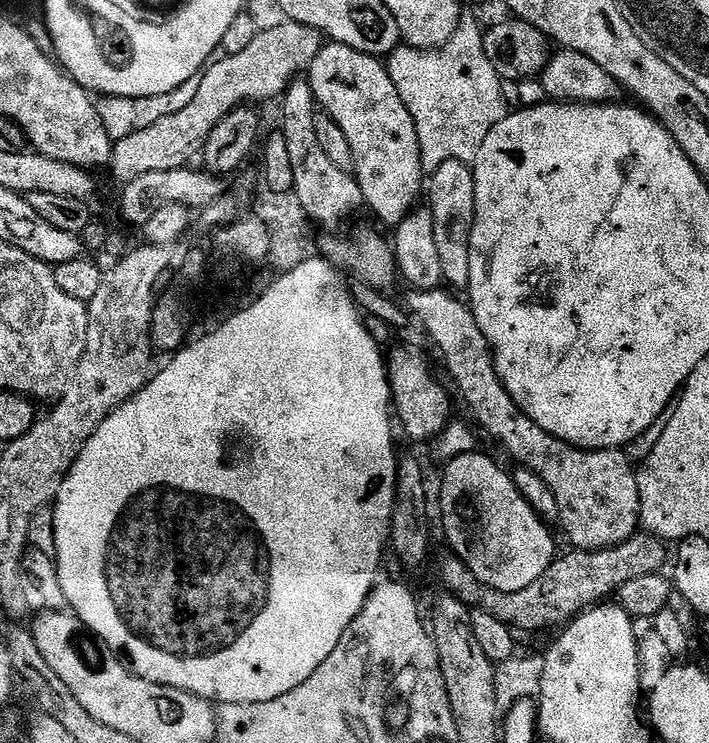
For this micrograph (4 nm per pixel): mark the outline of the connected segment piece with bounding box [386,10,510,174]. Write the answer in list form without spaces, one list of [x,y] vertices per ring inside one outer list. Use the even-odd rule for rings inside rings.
[[[464,10],[460,14],[458,30],[454,30],[450,42],[441,48],[397,46],[392,55],[387,57],[386,67],[390,78],[406,110],[410,110],[410,118],[414,118],[420,143],[420,161],[424,163],[425,173],[436,172],[444,162],[451,159],[475,161],[482,142],[486,142],[486,134],[490,134],[490,130],[494,130],[494,126],[498,126],[498,122],[502,122],[510,111],[510,105],[504,101],[505,85],[494,66],[490,66],[490,58],[486,58],[484,33],[481,21],[471,10]]]

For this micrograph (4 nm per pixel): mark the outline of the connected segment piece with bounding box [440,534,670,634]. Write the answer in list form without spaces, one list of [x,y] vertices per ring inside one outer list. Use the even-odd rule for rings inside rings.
[[[637,534],[626,542],[615,544],[609,548],[599,548],[597,552],[568,550],[568,553],[553,560],[552,564],[538,578],[538,582],[530,582],[526,590],[503,592],[494,590],[483,584],[477,576],[463,564],[460,557],[448,554],[440,564],[440,576],[444,584],[457,596],[461,605],[469,609],[480,609],[500,619],[517,633],[544,632],[547,628],[559,629],[567,626],[582,612],[587,612],[615,597],[626,582],[634,578],[642,578],[646,574],[654,574],[663,569],[664,559],[669,559],[670,552],[665,541],[651,534]]]

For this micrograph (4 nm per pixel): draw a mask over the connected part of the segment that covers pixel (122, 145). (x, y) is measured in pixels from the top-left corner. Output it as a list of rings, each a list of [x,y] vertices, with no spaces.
[[[287,22],[274,30],[257,31],[246,50],[233,56],[225,55],[224,60],[217,59],[203,69],[198,94],[194,94],[192,101],[183,110],[178,110],[178,114],[169,114],[154,122],[154,126],[146,126],[146,130],[138,130],[138,134],[130,134],[130,138],[115,141],[110,171],[120,182],[127,182],[154,170],[185,167],[195,161],[192,160],[195,156],[197,159],[218,122],[225,120],[234,109],[255,105],[255,100],[283,97],[288,85],[312,65],[321,47],[321,33],[305,24]]]

